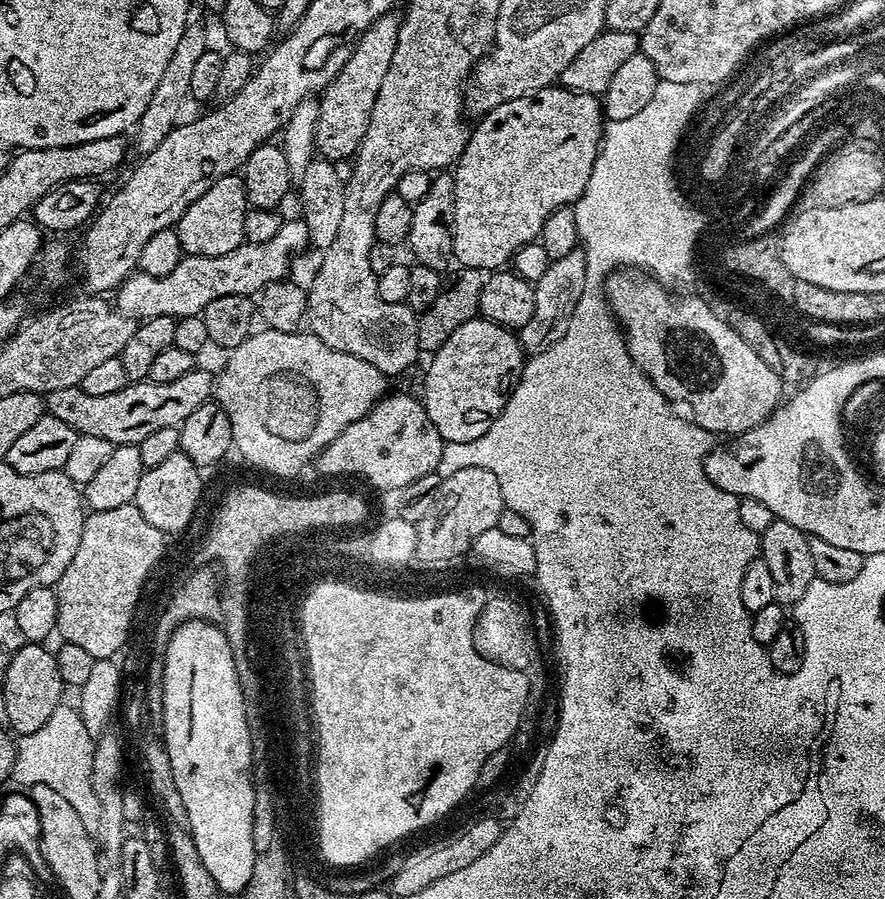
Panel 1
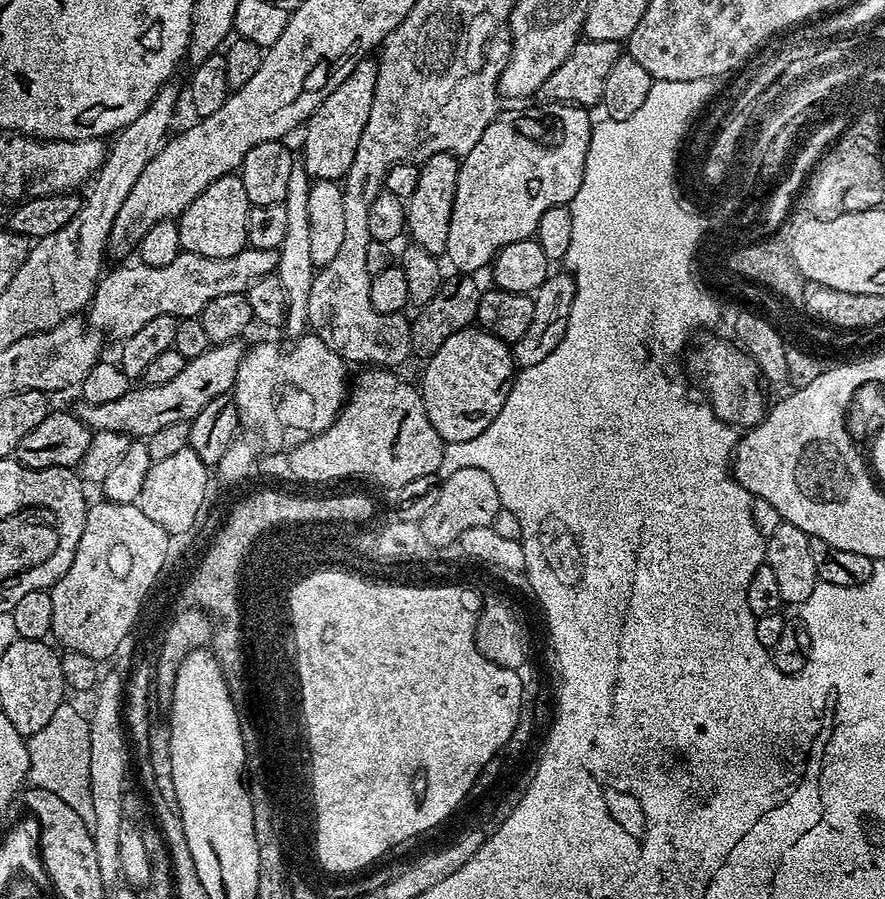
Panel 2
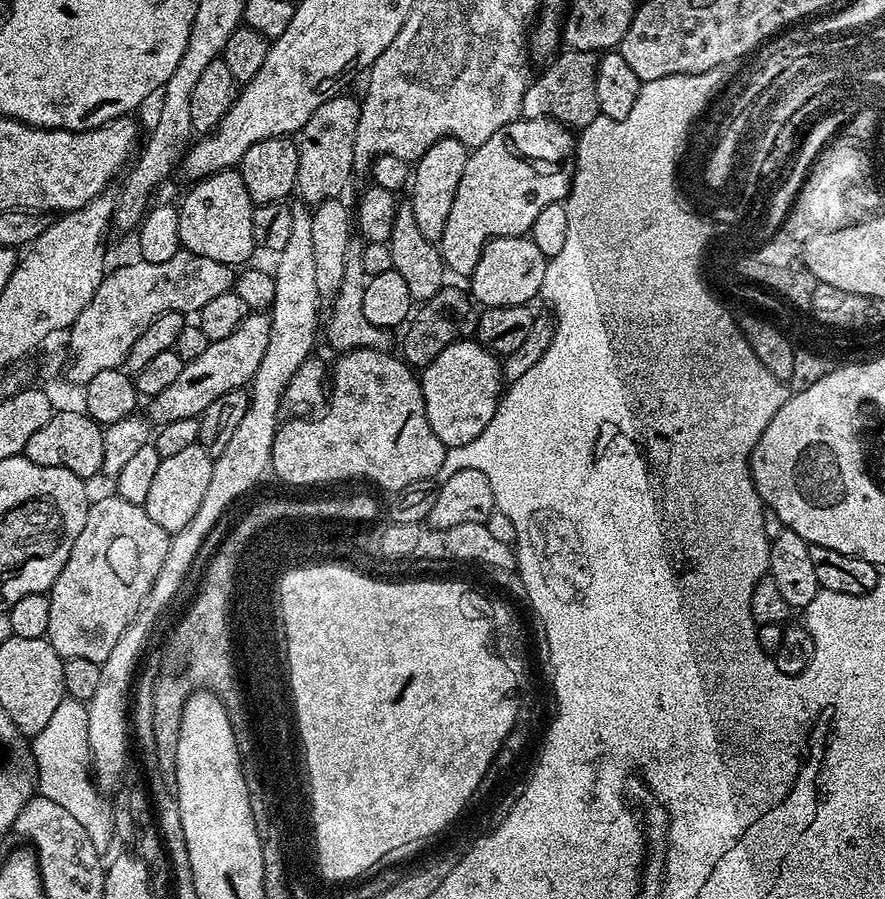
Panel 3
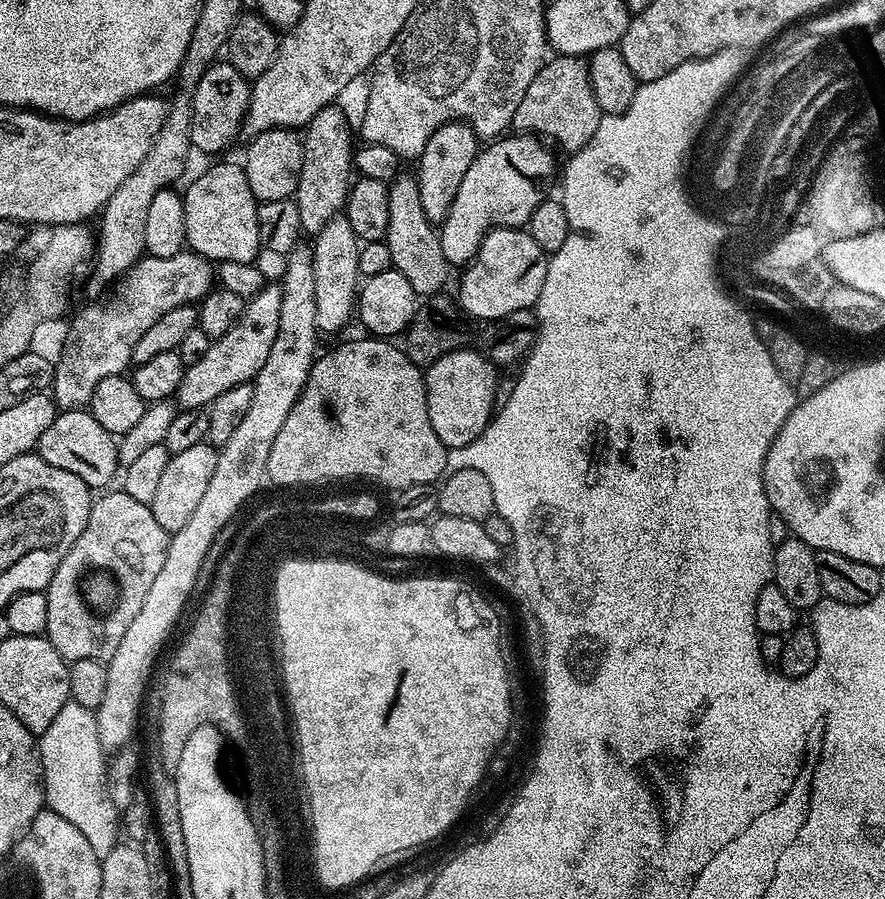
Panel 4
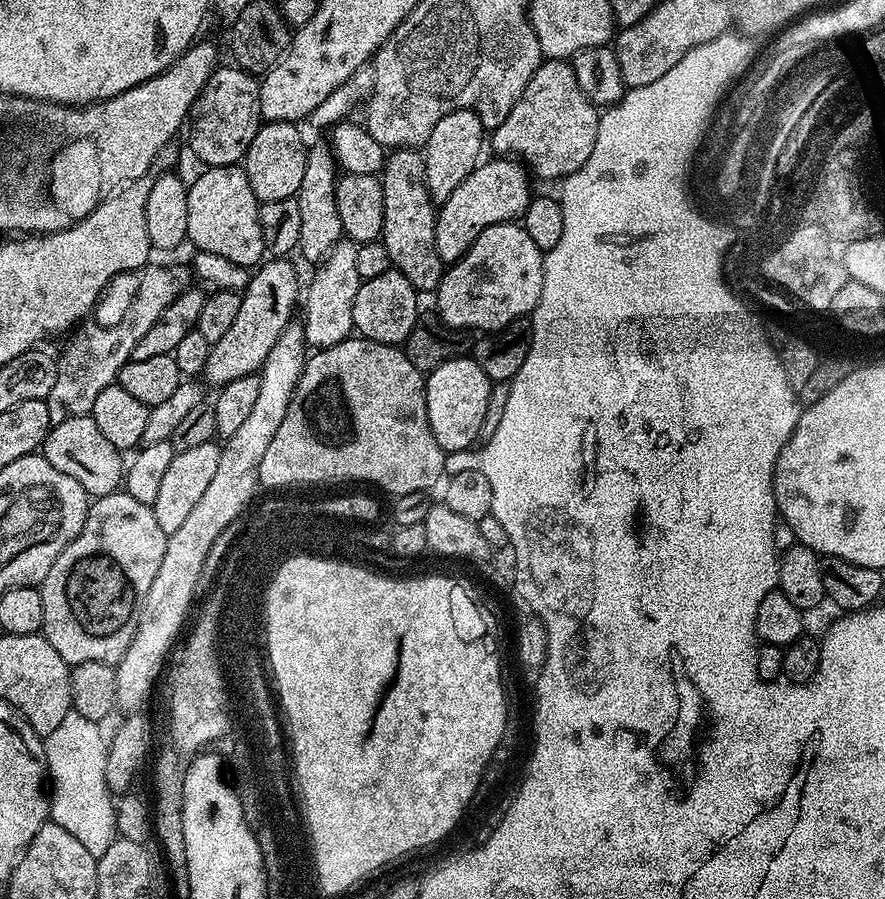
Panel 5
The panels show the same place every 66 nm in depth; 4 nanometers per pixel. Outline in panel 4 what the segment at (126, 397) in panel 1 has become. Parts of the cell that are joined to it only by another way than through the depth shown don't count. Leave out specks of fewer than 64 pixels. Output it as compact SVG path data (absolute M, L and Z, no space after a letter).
M265 283L244 305L244 312L222 334L222 338L212 341L210 350L198 358L198 362L187 365L184 369L184 377L178 386L174 397L175 403L181 409L207 408L225 390L233 386L251 384L255 380L258 370L262 370L267 356L270 354L270 346L274 346L274 338L278 335L278 314L282 308L282 287L279 283Z

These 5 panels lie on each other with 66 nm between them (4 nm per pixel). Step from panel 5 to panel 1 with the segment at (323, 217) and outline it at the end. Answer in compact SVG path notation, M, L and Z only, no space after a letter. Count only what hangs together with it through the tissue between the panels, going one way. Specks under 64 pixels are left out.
M396 14L380 16L365 32L361 32L351 58L338 70L332 83L319 97L320 113L316 127L316 152L323 159L341 162L355 157L370 126L370 114L374 114L374 102L378 102L378 90L382 78L390 70L390 58L394 58L394 46L398 46L401 17Z

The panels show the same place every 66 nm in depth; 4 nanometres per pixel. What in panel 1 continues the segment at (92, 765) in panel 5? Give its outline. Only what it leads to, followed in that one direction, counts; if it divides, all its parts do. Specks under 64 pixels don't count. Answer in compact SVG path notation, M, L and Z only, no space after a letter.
M61 702L58 710L50 714L46 726L34 730L34 734L26 734L15 741L16 764L12 767L12 776L25 789L34 786L50 786L50 790L62 794L74 810L78 810L78 818L92 826L101 819L98 798L92 789L92 750L94 737L86 730L86 722L79 711L68 702Z

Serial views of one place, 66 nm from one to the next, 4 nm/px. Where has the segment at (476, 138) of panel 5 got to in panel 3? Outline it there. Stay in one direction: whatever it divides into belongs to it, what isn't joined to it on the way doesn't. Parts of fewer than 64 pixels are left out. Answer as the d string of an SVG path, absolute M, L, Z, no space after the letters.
M447 136L434 142L434 146L430 146L430 150L426 150L411 169L410 207L414 222L418 222L418 230L422 230L427 240L438 242L442 238L442 230L446 230L446 218L450 218L450 206L454 202L458 182L462 182L462 170L466 170L469 151L466 145L458 142L458 138Z

